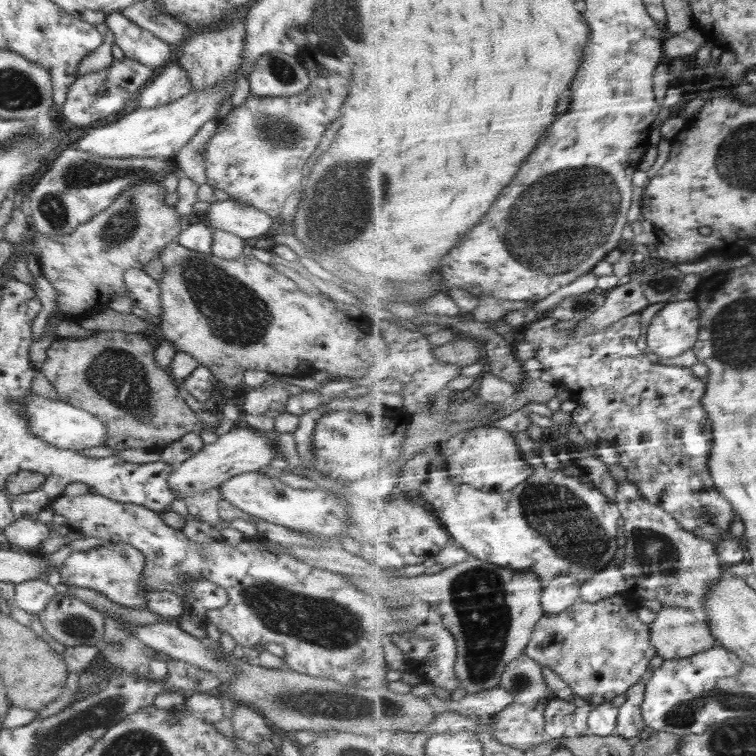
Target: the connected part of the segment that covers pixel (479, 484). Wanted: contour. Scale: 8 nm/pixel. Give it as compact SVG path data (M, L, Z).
M482 427L462 431L455 437L439 442L440 456L446 456L454 481L495 493L514 490L534 476L534 469L524 460L520 444L512 432L496 427Z

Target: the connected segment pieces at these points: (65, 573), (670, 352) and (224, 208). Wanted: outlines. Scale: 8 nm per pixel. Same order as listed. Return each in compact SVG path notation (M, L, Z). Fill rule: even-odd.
M104 542L90 550L72 551L60 569L61 582L68 586L81 586L104 594L109 600L128 608L138 609L146 604L138 594L138 580L144 568L142 551L126 543Z
M692 299L668 303L653 318L644 346L664 358L676 358L697 346L701 339L701 307Z
M229 199L210 204L210 228L226 230L240 238L258 238L271 231L274 220L266 212L245 202Z

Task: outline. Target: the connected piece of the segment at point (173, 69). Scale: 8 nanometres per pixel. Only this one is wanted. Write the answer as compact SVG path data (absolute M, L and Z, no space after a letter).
M168 62L164 70L138 92L139 109L148 110L177 101L192 91L192 81L180 63Z

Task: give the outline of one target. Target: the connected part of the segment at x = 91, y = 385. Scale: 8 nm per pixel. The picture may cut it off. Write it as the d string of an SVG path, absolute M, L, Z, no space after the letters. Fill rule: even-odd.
M118 330L111 332L97 331L96 334L90 336L90 338L58 338L47 351L46 361L42 363L40 371L44 374L46 379L50 381L54 389L56 389L60 401L84 409L88 411L88 413L99 418L99 421L107 428L106 432L108 433L106 442L103 446L110 447L110 449L113 449L116 454L120 454L126 449L138 448L145 449L146 451L151 450L154 453L160 453L160 451L168 444L182 438L185 434L188 434L189 432L197 432L201 421L200 418L195 415L195 412L188 406L186 401L184 401L183 398L178 397L177 381L171 377L169 369L161 368L156 362L154 346L150 344L150 340L147 340L143 334L129 334L119 332Z

